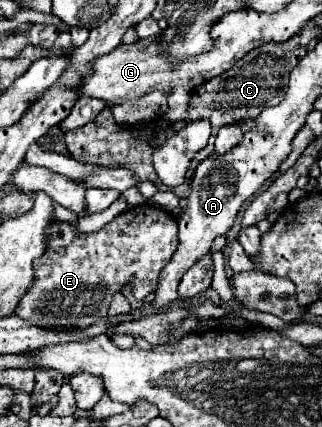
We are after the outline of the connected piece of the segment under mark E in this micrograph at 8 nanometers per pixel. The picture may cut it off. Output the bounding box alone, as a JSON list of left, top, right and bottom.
[16,206,178,330]

